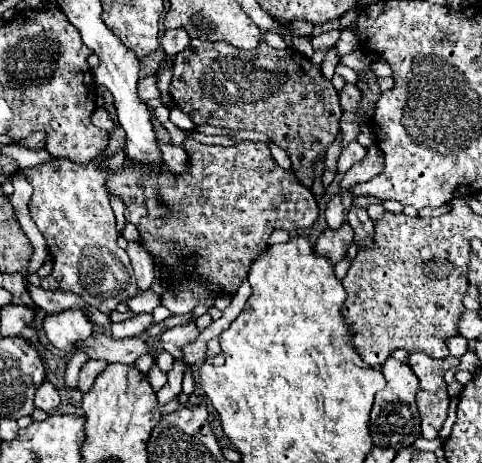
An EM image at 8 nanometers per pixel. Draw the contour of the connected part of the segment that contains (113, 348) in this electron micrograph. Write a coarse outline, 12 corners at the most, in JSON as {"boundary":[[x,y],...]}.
{"boundary":[[92,334],[78,344],[90,358],[132,364],[150,352],[138,336],[112,340]]}

